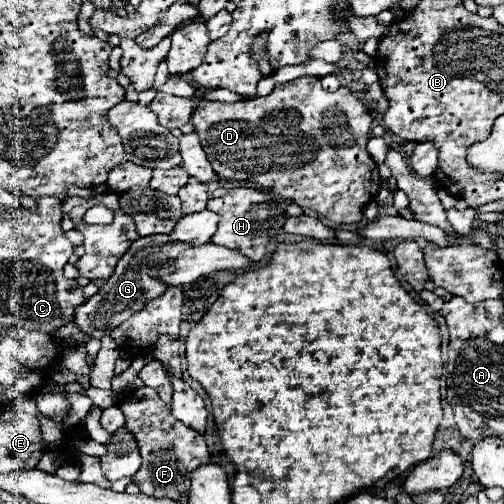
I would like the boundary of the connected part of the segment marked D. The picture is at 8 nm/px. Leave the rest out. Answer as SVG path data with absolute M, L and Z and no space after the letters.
M317 76L277 84L265 98L233 104L201 100L191 118L217 176L273 190L277 196L291 198L335 224L361 222L365 204L381 188L377 164L367 152L371 122L369 106L349 88L329 92Z

